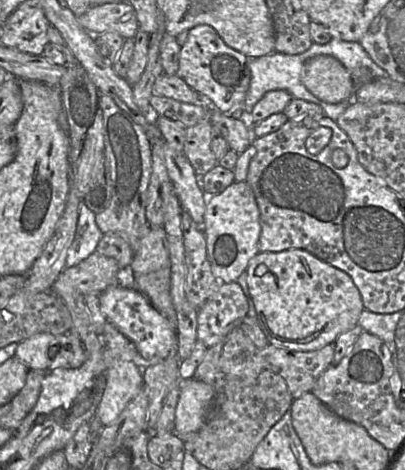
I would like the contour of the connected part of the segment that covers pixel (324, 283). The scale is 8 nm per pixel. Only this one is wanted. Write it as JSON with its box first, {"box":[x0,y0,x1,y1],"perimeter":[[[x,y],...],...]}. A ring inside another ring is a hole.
{"box":[246,249,365,351],"perimeter":[[[304,249],[259,251],[246,273],[257,321],[274,346],[314,351],[334,344],[339,335],[358,324],[365,309],[358,288],[346,272]]]}

